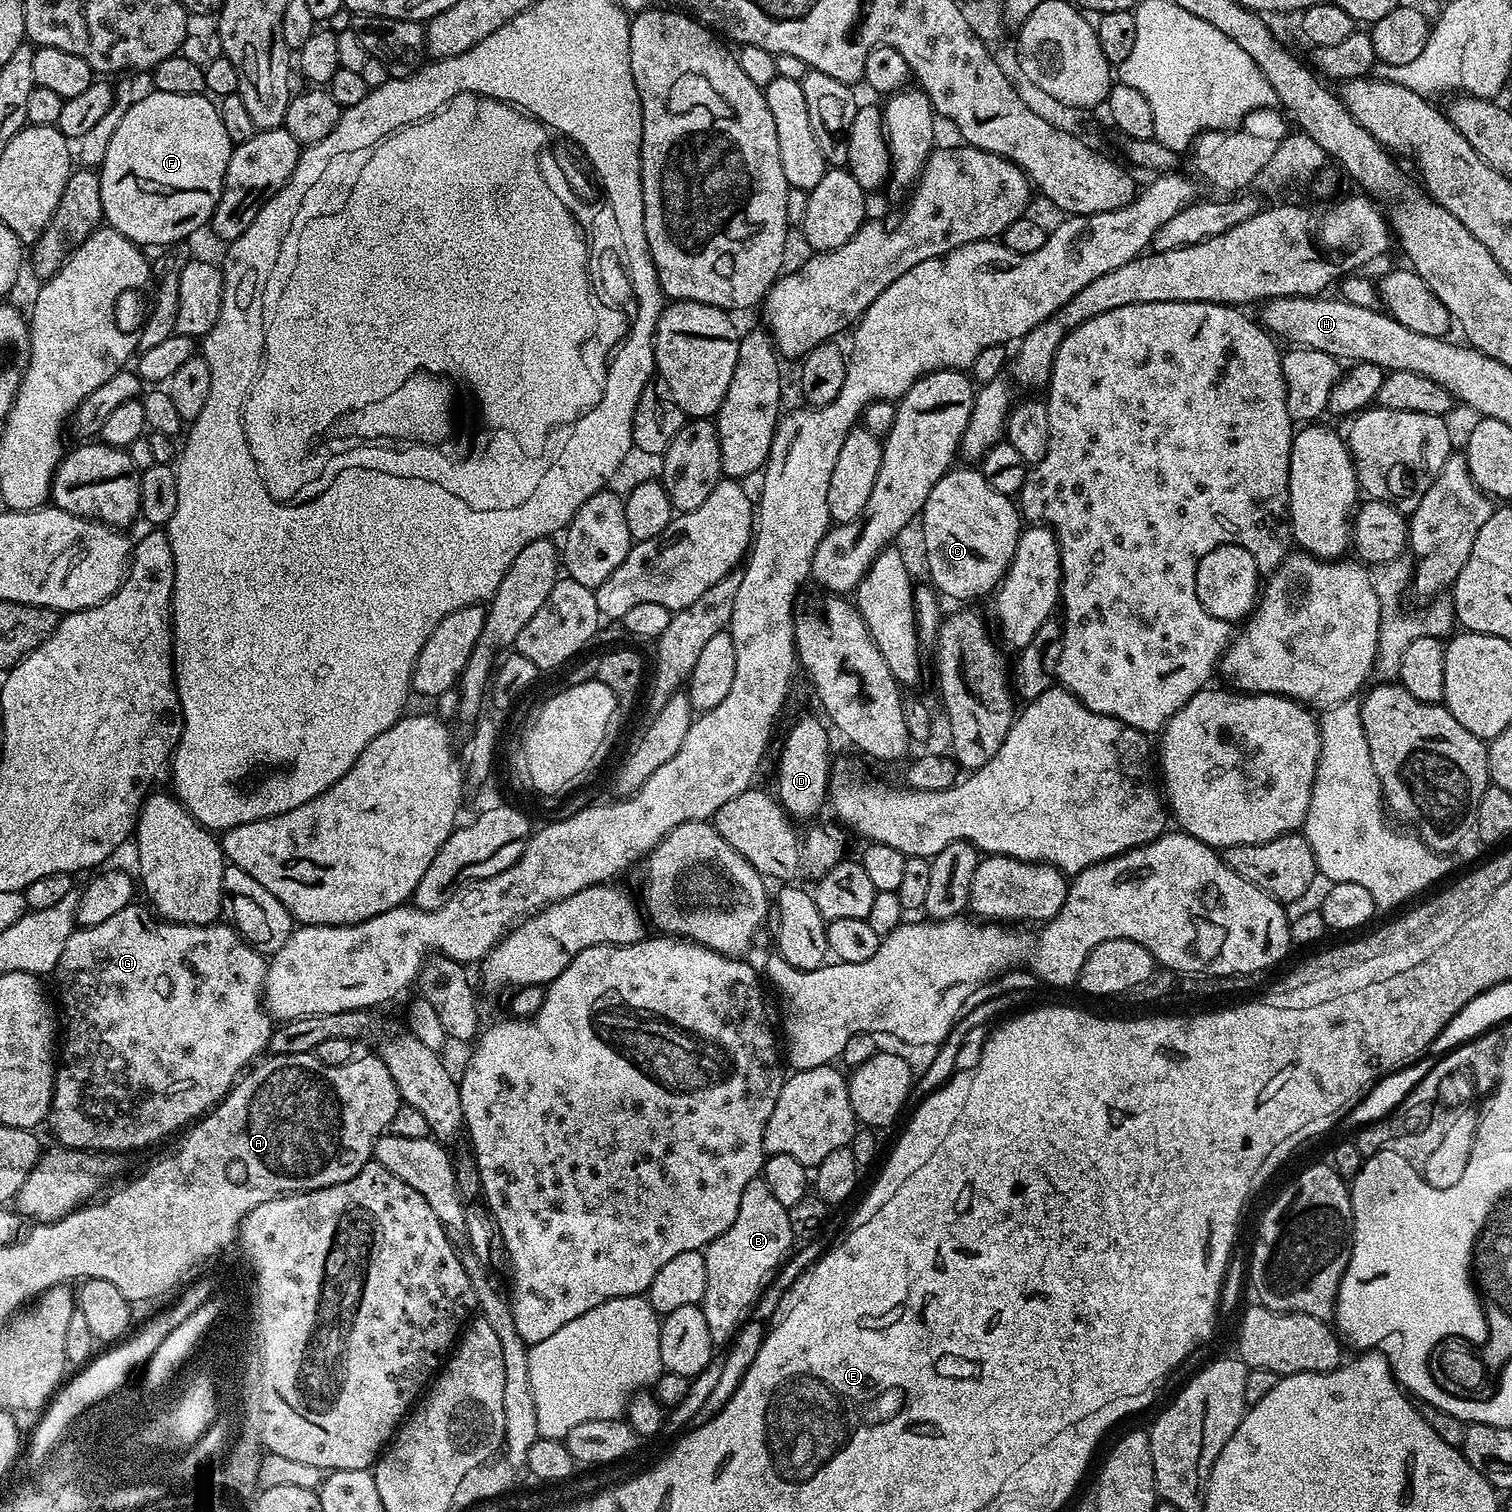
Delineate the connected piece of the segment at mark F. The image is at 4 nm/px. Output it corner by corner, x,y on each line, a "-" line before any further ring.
149,91
149,96
133,99
132,104
122,114
122,123
114,130
114,138
110,138
110,146
106,150
106,158
98,166
100,185
102,186
102,210
107,227
118,234
130,238
141,246
148,244
176,244
187,236
192,236
200,227
207,225
218,206
218,198
222,194
222,186
226,178
226,166
230,162
230,154
234,147
230,134
226,134
226,126
222,126
219,107
207,95
170,94
169,92

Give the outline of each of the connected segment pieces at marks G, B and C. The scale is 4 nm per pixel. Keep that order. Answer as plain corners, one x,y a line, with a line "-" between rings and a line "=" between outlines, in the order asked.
128,904
118,910
118,914
106,918
106,922
98,922
98,926
77,927
70,934
70,942
66,942
66,950
62,950
62,958
58,958
54,973
56,988
60,991
58,1008
61,1013
64,1011
62,1024
68,1029
65,1032
63,1029
62,1032
64,1049
61,1047
58,1052
60,1065
55,1069
52,1108
48,1111
47,1123
52,1124
53,1134
65,1148
80,1148
83,1152
129,1154
135,1148
148,1148
151,1144
158,1143
171,1132
179,1133
185,1126
191,1125
215,1108
228,1095
241,1073
261,1055
260,1051
268,1048
274,1031
273,1017
266,1011
263,1001
264,979
268,973
265,957
246,943
235,928
224,922
173,924
157,918
147,907
139,908
138,904
=
763,1178
752,1180
750,1186
742,1190
738,1218
734,1218
730,1230
718,1234
718,1238
703,1249
706,1294
700,1299
699,1306
702,1314
706,1314
706,1326
713,1345
728,1346
732,1343
760,1299
766,1281
780,1268
793,1244
788,1209
774,1198
774,1194
770,1194
770,1186
766,1186
=
956,466
936,483
934,490
930,490
930,498
926,498
922,513
923,520
924,560
928,563
931,587
941,597
949,596
952,600
976,600
979,596
995,593
1008,572
1022,531
1022,517
1013,497
998,494
998,490
994,490
994,486
990,486
975,467

